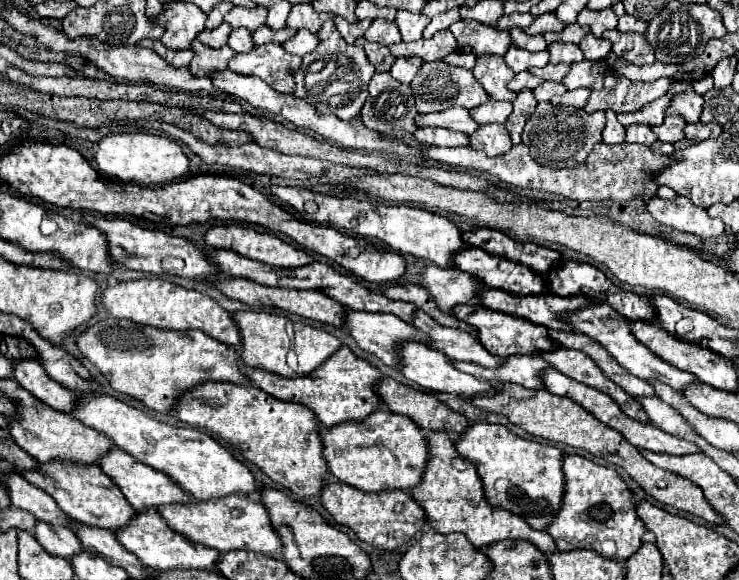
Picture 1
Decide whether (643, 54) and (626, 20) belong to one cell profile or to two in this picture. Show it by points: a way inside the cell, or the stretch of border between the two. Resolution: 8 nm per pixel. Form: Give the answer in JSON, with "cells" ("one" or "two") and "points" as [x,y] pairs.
{"cells":"two","points":[[617,28],[621,33],[635,32],[644,34]]}

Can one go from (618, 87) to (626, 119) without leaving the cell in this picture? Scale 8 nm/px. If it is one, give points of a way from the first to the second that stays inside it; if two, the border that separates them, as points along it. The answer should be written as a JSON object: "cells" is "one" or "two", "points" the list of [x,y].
{"cells":"two","points":[[616,114],[639,111],[639,109],[643,109],[649,103],[663,98],[663,95],[666,95],[672,89],[673,82]]}

